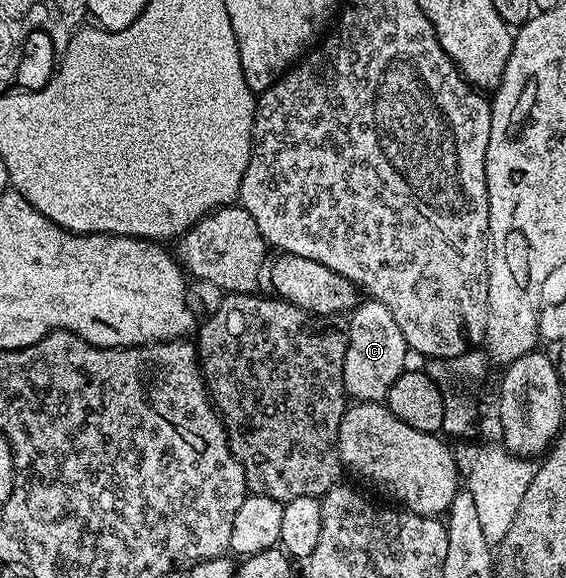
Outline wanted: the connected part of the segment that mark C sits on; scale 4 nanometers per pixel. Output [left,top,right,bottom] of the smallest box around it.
[344,300,408,403]

